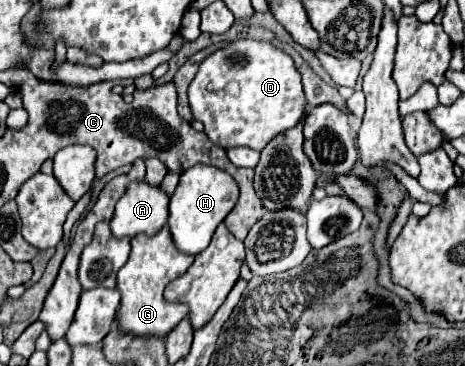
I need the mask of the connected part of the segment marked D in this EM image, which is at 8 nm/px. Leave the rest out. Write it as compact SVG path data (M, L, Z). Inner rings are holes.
M235 40L227 46L209 54L197 70L189 86L189 104L195 120L203 122L209 140L221 148L249 146L253 150L263 150L277 134L297 126L307 114L307 100L301 86L301 74L297 72L293 58L279 46L263 40Z

